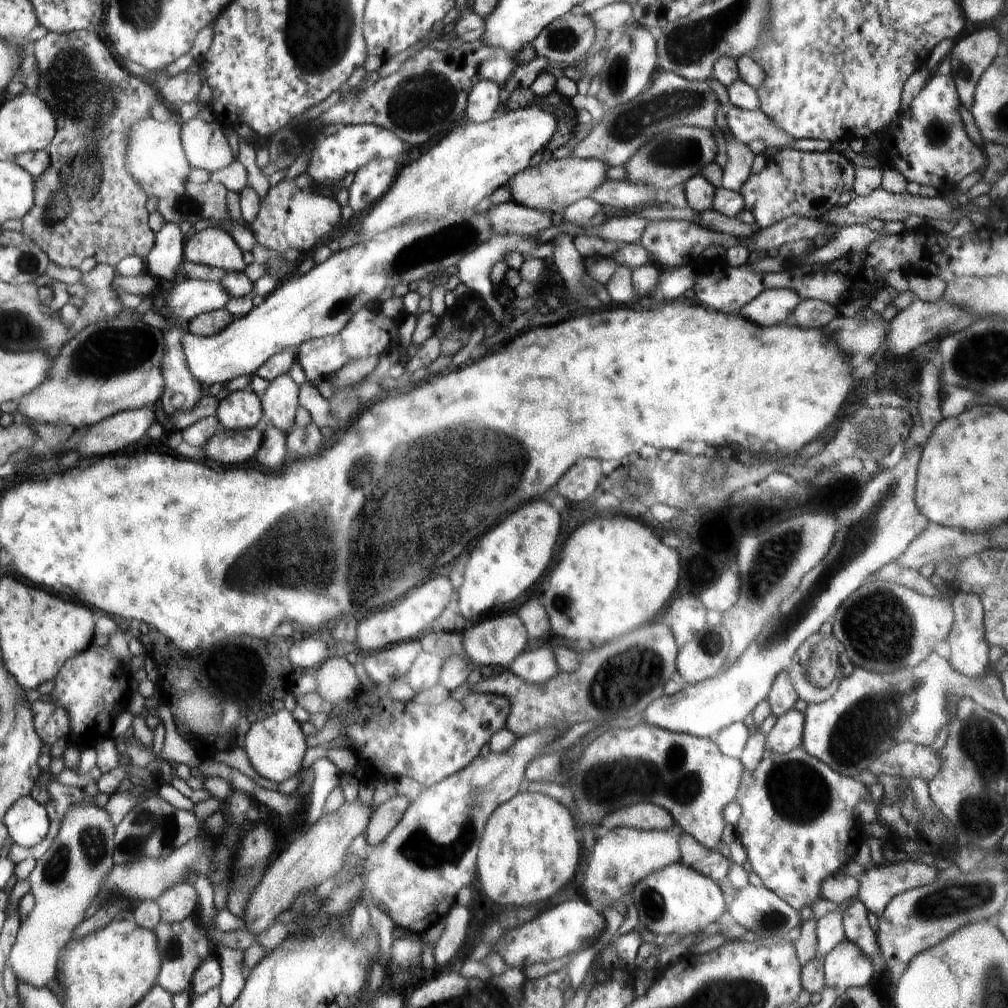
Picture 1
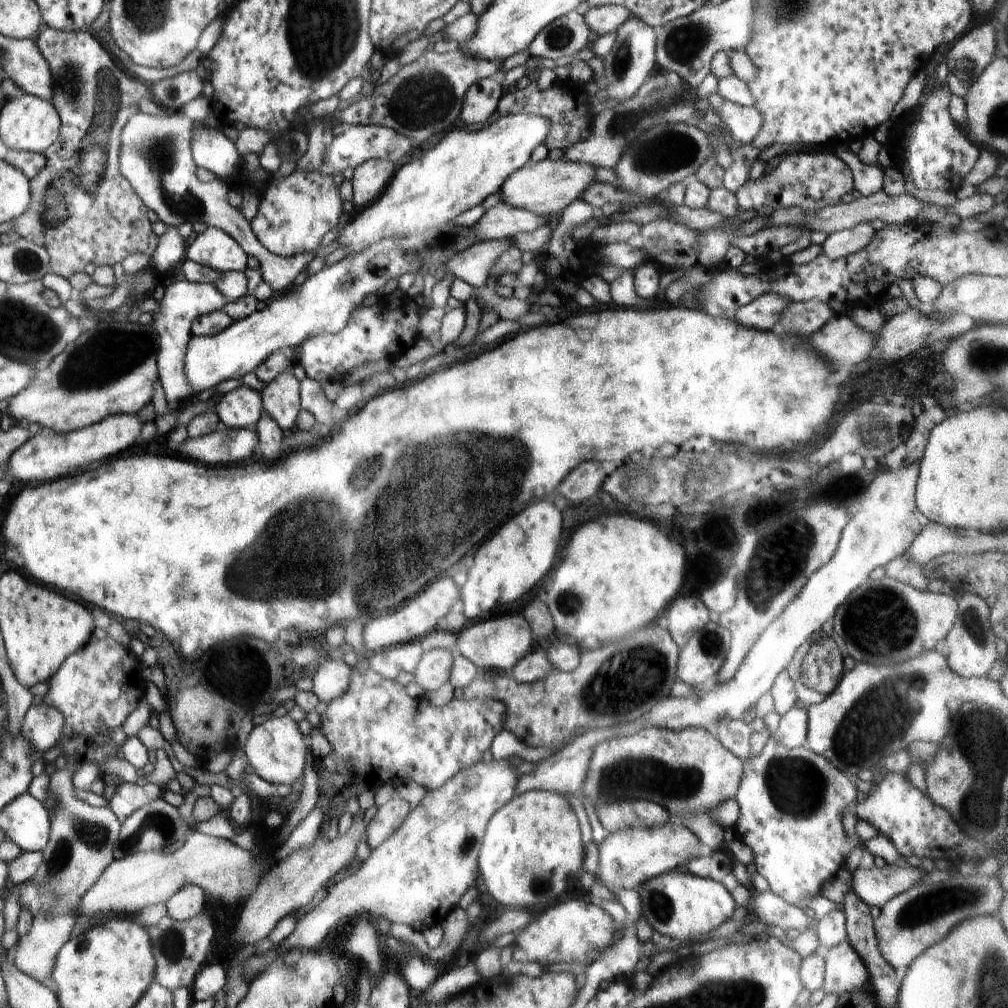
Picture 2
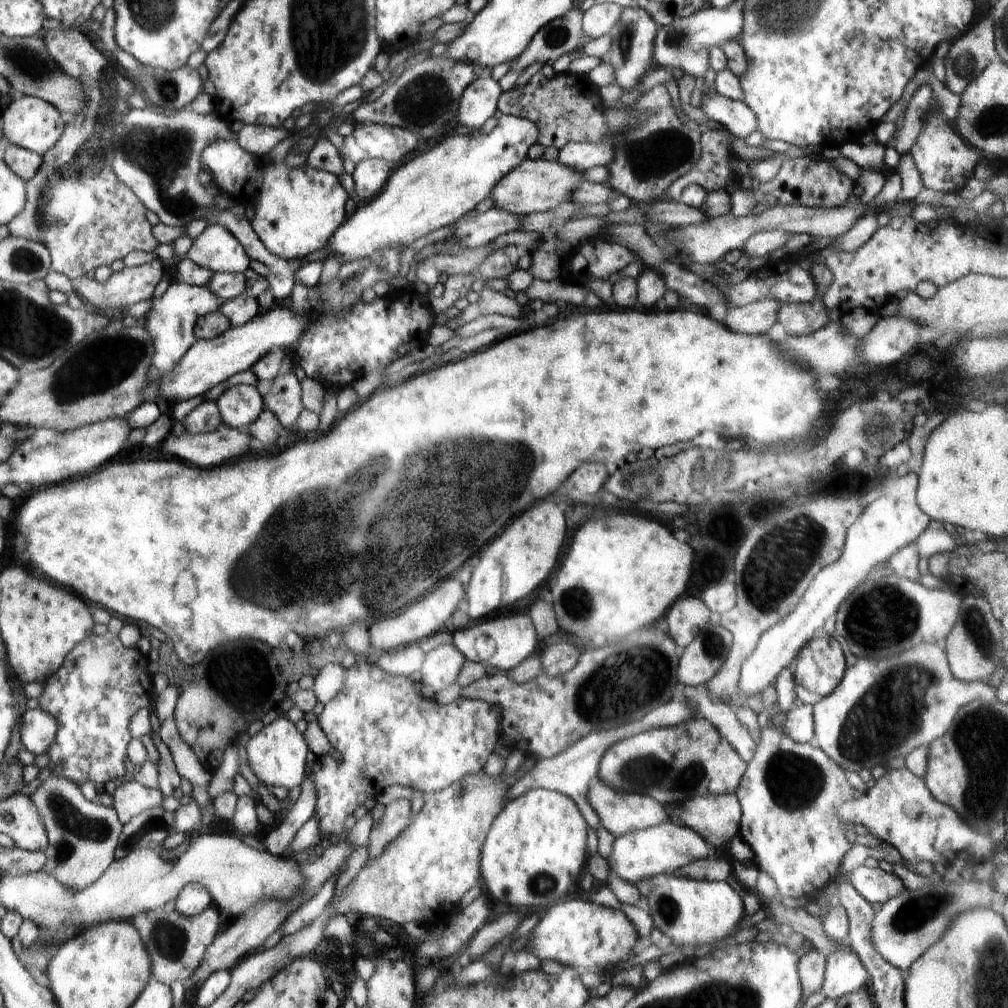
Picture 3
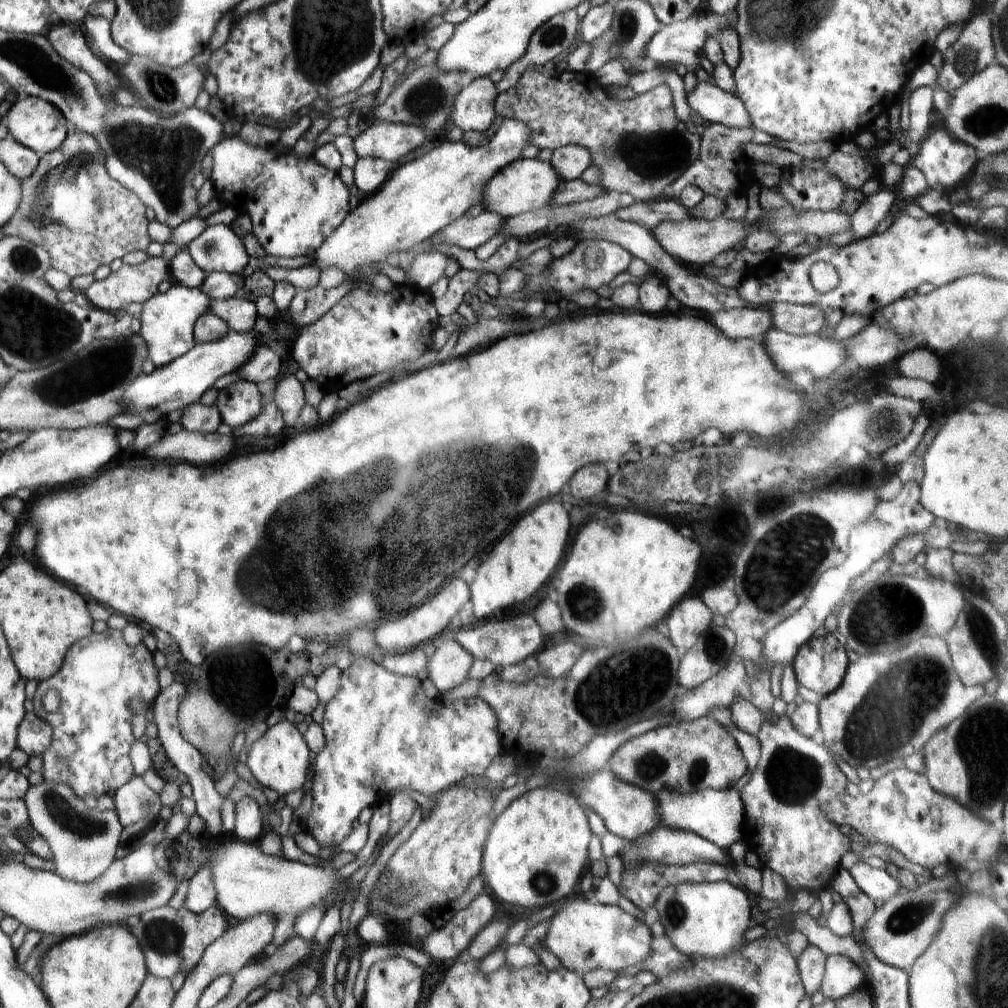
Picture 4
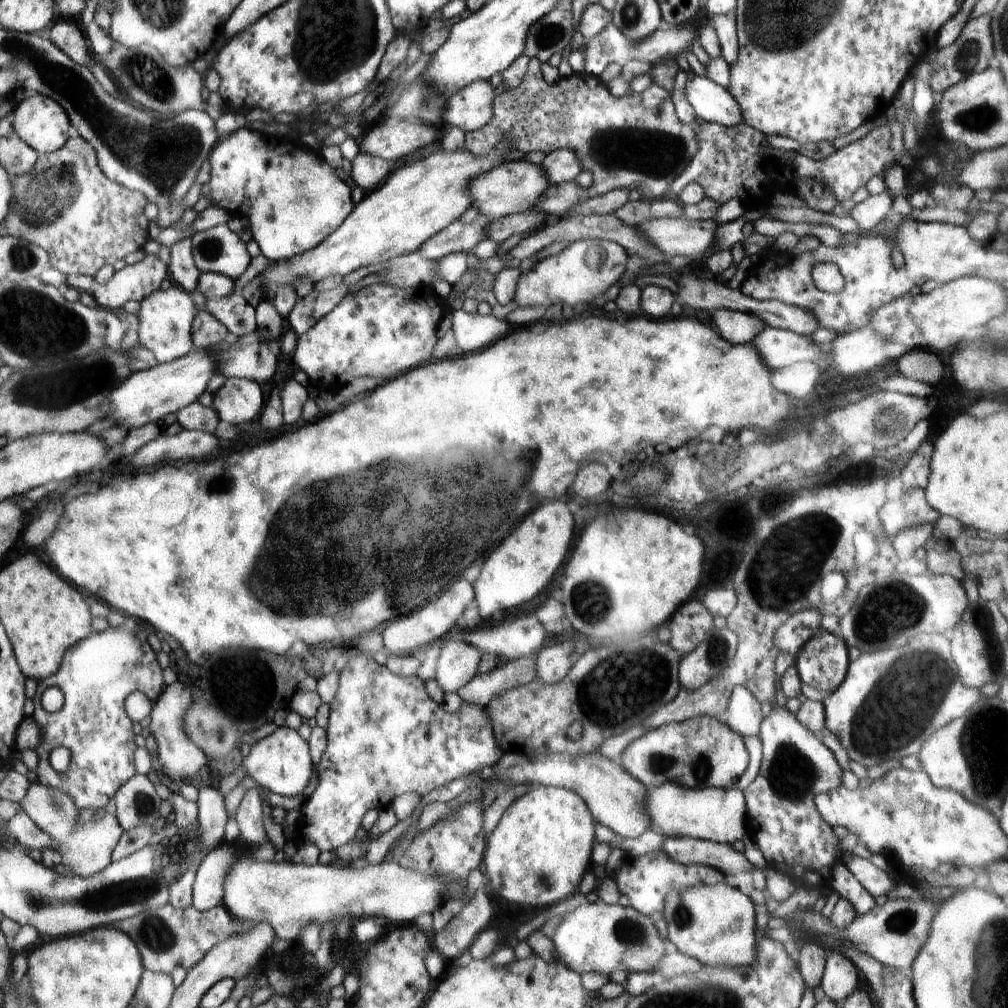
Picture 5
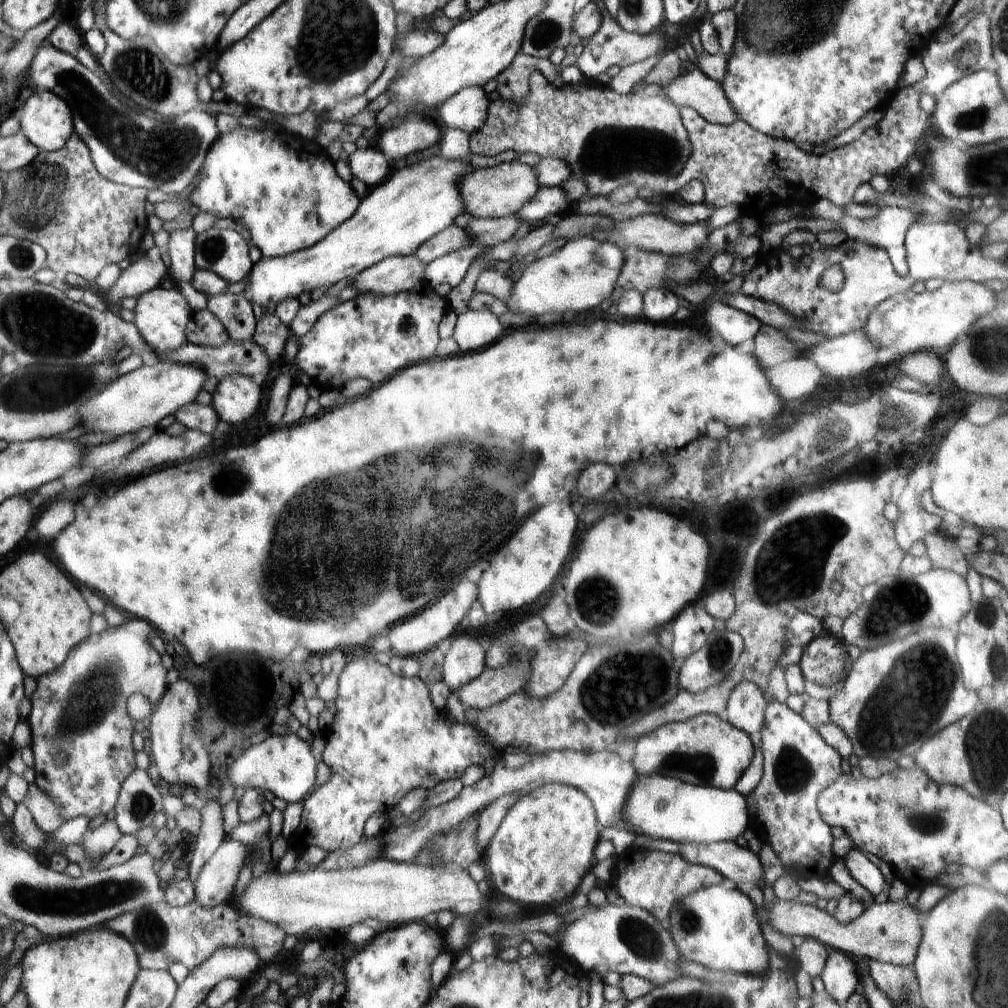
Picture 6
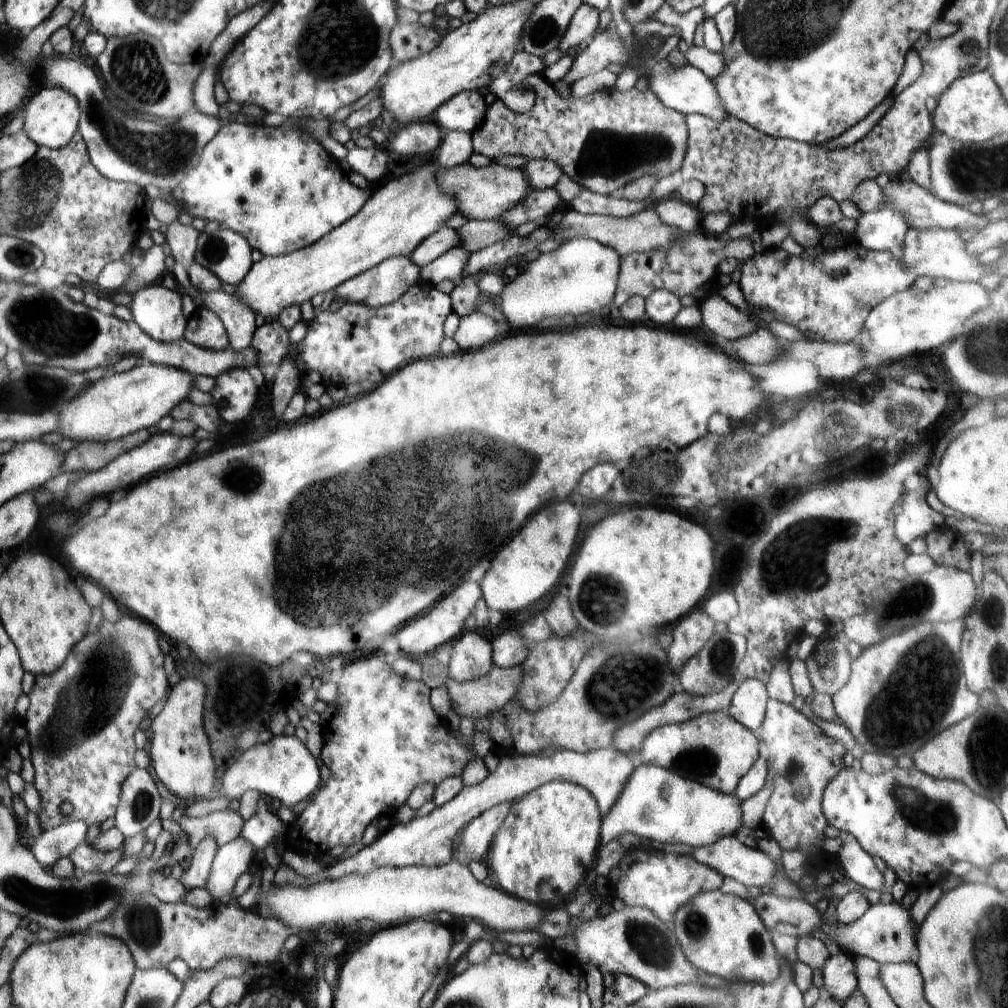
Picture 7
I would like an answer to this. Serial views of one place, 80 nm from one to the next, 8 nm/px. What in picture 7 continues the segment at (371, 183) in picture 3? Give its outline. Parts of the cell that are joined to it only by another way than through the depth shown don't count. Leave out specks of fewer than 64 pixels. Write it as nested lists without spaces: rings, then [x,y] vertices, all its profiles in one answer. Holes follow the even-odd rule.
[[[377,147],[363,149],[352,148],[345,158],[350,171],[358,172],[366,178],[367,182],[378,181],[386,170],[386,154]]]

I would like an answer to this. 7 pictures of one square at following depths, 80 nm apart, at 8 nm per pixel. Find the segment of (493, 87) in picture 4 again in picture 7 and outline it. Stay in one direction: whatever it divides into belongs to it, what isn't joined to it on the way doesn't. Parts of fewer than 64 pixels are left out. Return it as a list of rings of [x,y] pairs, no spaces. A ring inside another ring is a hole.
[[[459,92],[436,110],[437,124],[450,131],[474,132],[485,118],[487,106],[483,97],[484,92]]]

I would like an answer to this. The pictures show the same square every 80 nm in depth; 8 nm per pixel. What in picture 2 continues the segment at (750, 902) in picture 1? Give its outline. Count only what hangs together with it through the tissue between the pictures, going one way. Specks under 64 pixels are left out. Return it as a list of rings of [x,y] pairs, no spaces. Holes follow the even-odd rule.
[[[751,890],[751,896],[753,898],[753,909],[748,910],[748,912],[753,912],[758,916],[757,920],[763,922],[764,924],[770,926],[780,926],[782,930],[790,930],[794,928],[794,930],[798,930],[798,932],[805,931],[806,929],[810,929],[811,927],[817,927],[817,922],[815,917],[811,918],[804,913],[804,907],[794,906],[788,904],[781,896],[778,896],[776,893],[768,890],[766,892],[754,892]]]

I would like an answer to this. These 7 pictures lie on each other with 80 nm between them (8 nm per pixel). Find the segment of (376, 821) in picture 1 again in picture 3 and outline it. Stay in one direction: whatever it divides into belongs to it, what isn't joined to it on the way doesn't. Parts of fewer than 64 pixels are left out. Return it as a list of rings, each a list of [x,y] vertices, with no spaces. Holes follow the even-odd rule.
[[[395,799],[386,805],[380,822],[374,825],[369,836],[369,858],[379,857],[387,844],[390,844],[411,821],[411,801]]]

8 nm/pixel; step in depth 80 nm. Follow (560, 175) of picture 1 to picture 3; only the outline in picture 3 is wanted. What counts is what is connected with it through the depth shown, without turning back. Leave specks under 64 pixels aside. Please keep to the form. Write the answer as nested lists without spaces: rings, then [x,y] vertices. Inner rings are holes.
[[[526,157],[523,163],[512,168],[512,171],[496,184],[491,196],[495,208],[524,217],[554,210],[556,206],[572,201],[572,192],[576,192],[576,186],[582,184],[582,180],[584,180],[584,172],[578,172],[576,168],[568,168],[558,160],[546,160],[544,157],[531,160]]]

